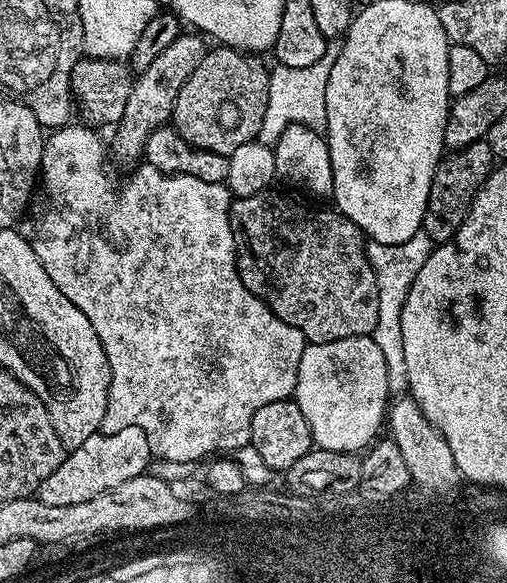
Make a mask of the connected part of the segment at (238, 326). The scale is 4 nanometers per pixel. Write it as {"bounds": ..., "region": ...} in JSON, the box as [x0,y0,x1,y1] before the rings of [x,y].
{"bounds":[19,124,307,464],"region":[[[66,124],[64,126],[58,126],[50,133],[53,135],[48,135],[48,137],[45,138],[45,147],[43,148],[41,169],[39,171],[39,181],[35,187],[35,193],[30,199],[27,211],[20,219],[19,233],[27,240],[27,244],[31,244],[35,256],[39,256],[39,264],[43,264],[43,272],[47,272],[47,276],[51,276],[51,284],[55,284],[55,288],[59,288],[59,292],[63,292],[63,296],[67,296],[67,300],[71,300],[71,304],[75,304],[75,308],[79,308],[79,312],[83,312],[83,316],[87,316],[87,320],[91,320],[91,328],[95,328],[95,336],[99,336],[99,344],[103,344],[103,352],[107,352],[107,360],[111,368],[111,384],[109,385],[109,395],[107,396],[107,410],[103,412],[100,433],[110,434],[111,432],[119,432],[119,428],[127,428],[128,426],[143,428],[143,432],[147,436],[150,455],[152,455],[154,459],[162,458],[163,460],[189,461],[196,464],[201,462],[200,458],[206,457],[205,459],[208,459],[210,456],[225,456],[230,452],[237,451],[244,446],[250,445],[251,420],[255,416],[255,412],[259,412],[259,408],[263,408],[263,404],[271,404],[275,400],[283,400],[284,398],[293,398],[293,389],[297,386],[297,377],[299,376],[299,360],[303,360],[303,352],[305,351],[307,343],[303,336],[303,332],[299,332],[299,328],[295,328],[291,324],[279,320],[279,316],[275,316],[275,312],[271,312],[271,308],[268,304],[263,300],[259,300],[259,296],[252,294],[243,284],[243,280],[237,271],[237,245],[235,244],[235,236],[231,232],[231,220],[229,219],[231,195],[228,185],[226,185],[225,182],[195,180],[195,176],[161,174],[159,168],[155,168],[148,164],[141,164],[136,167],[138,170],[122,184],[121,190],[116,190],[116,188],[113,187],[112,180],[109,179],[108,172],[105,171],[107,146],[106,143],[105,146],[101,143],[101,138],[97,135],[100,133],[98,133],[96,129],[90,128],[85,124],[73,125],[74,124]]]}

